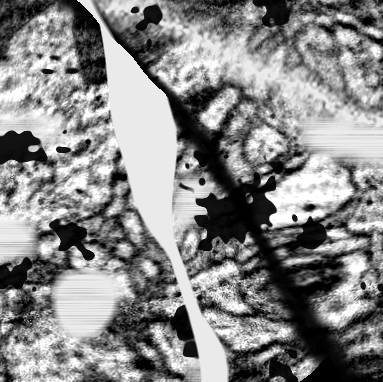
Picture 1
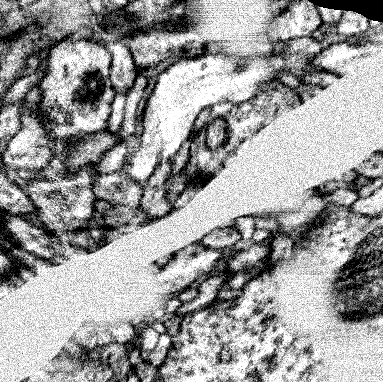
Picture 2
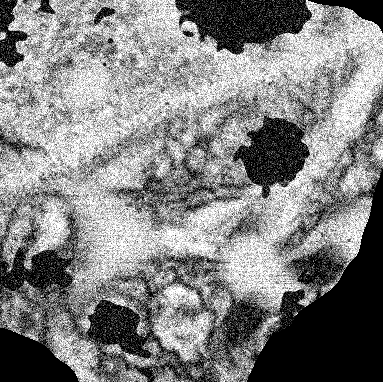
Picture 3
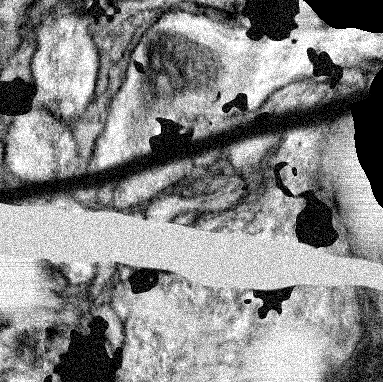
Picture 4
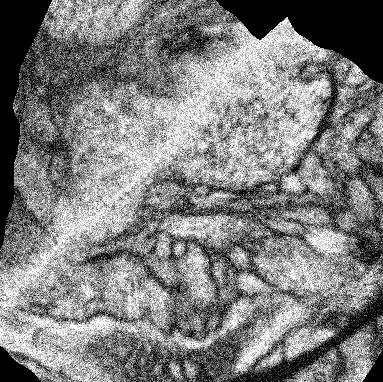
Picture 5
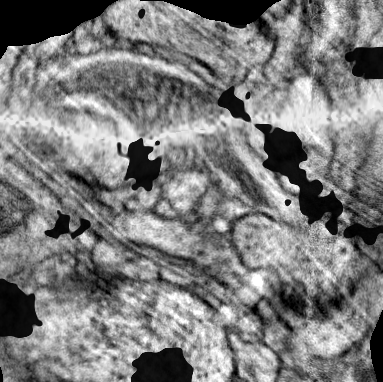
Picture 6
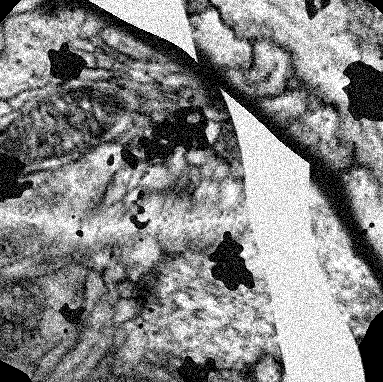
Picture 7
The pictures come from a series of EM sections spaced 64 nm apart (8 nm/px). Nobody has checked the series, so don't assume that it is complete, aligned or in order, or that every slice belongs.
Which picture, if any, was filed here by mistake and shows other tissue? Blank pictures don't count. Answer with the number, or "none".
none

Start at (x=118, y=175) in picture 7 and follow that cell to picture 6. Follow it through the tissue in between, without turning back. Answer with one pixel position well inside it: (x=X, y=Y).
(x=148, y=195)

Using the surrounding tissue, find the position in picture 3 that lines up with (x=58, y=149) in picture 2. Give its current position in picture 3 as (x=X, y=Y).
(x=136, y=295)

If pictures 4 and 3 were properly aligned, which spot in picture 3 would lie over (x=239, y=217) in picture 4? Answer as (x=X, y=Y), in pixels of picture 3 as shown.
(x=159, y=71)

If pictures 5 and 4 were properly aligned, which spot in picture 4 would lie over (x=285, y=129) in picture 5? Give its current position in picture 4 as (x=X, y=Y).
(x=145, y=367)

